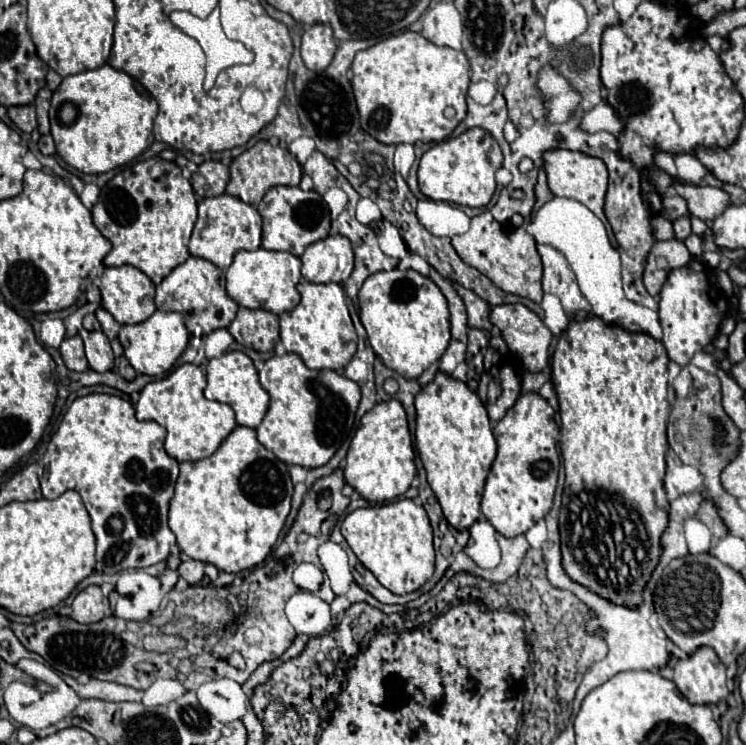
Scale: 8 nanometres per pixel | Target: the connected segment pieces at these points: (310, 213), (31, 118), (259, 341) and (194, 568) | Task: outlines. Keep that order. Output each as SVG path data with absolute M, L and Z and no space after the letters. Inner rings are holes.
M272 187L262 203L258 205L262 215L262 247L272 251L288 251L296 257L304 253L304 249L328 237L330 233L330 209L324 203L322 195L316 191L302 191L300 187Z
M22 105L22 107L10 107L8 115L12 123L22 129L24 133L30 133L32 129L37 128L37 115L34 105Z
M240 307L228 331L240 345L252 347L256 351L272 351L280 341L278 315L264 309Z
M186 559L186 561L180 563L178 573L180 573L182 579L186 579L186 583L196 585L204 577L204 563L202 561L194 561L194 559Z

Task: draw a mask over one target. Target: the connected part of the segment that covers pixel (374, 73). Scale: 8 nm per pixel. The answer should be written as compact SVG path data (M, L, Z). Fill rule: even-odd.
M406 31L400 35L392 35L364 51L358 51L352 63L352 73L352 87L362 129L380 143L438 143L446 139L466 117L466 93L470 85L470 63L466 55L450 47L438 47L424 39L420 33Z

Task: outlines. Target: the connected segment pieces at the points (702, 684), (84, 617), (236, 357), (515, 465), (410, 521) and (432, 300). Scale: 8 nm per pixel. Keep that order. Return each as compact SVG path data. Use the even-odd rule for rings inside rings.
M700 647L692 657L680 659L674 667L674 683L680 693L696 705L718 705L730 693L726 687L726 667L710 647Z
M98 585L82 589L72 603L72 619L78 623L96 623L108 615L110 607Z
M228 351L222 357L210 359L208 365L206 365L206 377L208 377L208 385L204 389L204 395L208 399L230 405L236 413L238 425L244 425L244 427L250 427L250 429L256 429L260 425L260 421L262 421L262 417L266 415L266 409L268 409L270 395L260 385L258 371L256 371L252 359L246 353Z
M522 393L494 427L498 455L488 473L482 493L482 513L504 537L526 533L530 525L544 519L550 511L560 459L556 453L554 409L538 393Z
M396 499L392 503L352 511L342 523L342 535L360 563L392 593L404 595L416 591L434 573L432 527L424 507L412 499Z
M380 271L370 275L358 291L360 321L374 353L386 367L406 379L418 379L436 363L450 343L450 309L438 285L418 271Z

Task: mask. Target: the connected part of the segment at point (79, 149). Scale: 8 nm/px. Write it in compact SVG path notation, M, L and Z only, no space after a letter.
M102 65L92 71L68 75L52 95L50 125L56 154L82 173L106 173L116 169L154 143L152 123L158 105L130 75Z

